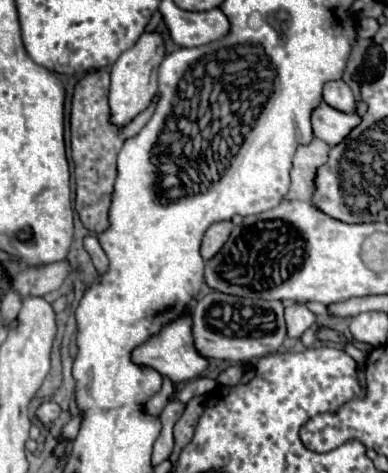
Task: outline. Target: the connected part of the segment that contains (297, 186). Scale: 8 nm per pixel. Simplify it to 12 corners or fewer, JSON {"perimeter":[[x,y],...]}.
{"perimeter":[[328,143],[298,145],[292,185],[284,199],[310,201],[316,167],[328,159]]}

